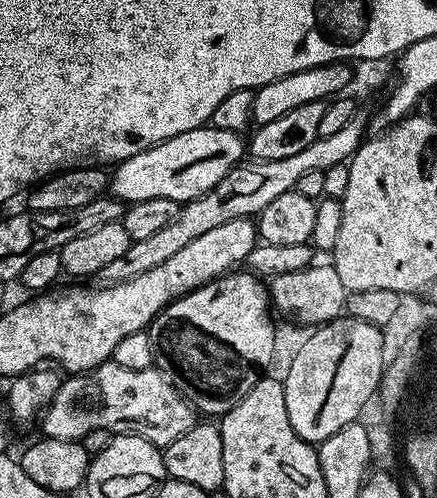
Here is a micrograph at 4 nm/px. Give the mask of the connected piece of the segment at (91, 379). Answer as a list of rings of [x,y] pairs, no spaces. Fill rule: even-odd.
[[[112,360],[102,362],[95,370],[67,377],[61,388],[54,393],[53,400],[40,418],[41,433],[48,438],[77,442],[93,430],[102,429],[112,435],[135,434],[159,448],[172,444],[172,440],[176,440],[176,436],[184,436],[184,432],[188,432],[188,428],[192,428],[195,421],[195,407],[179,394],[173,381],[167,378],[161,370],[157,368],[148,370],[120,368],[120,364],[116,364]]]

